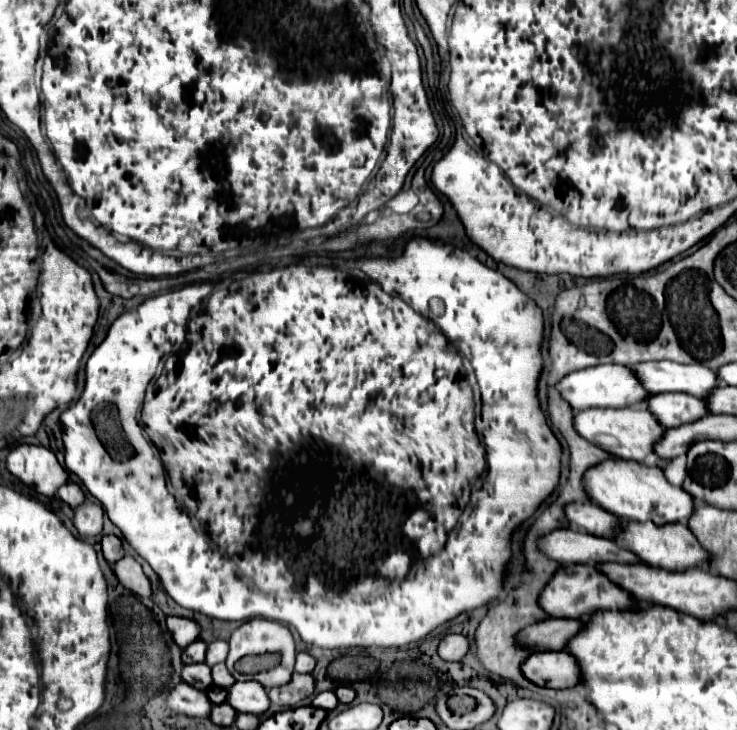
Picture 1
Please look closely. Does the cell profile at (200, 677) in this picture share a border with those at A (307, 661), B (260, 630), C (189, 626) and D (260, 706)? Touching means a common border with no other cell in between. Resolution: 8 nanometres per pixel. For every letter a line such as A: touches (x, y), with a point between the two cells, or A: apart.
A: apart
B: apart
C: apart
D: apart

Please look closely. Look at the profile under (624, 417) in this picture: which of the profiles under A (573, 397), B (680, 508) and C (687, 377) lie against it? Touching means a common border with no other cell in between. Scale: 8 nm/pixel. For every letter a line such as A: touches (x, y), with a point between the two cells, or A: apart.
A: touches (608, 407)
B: touches (629, 459)
C: apart

